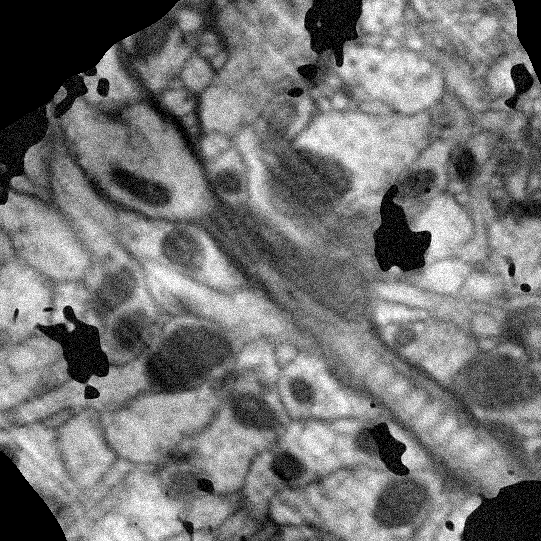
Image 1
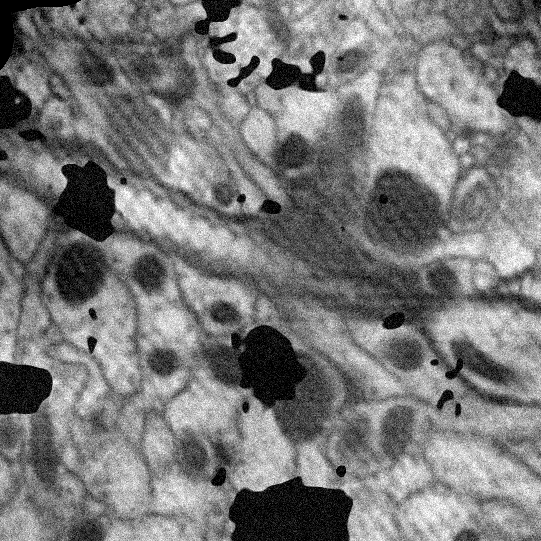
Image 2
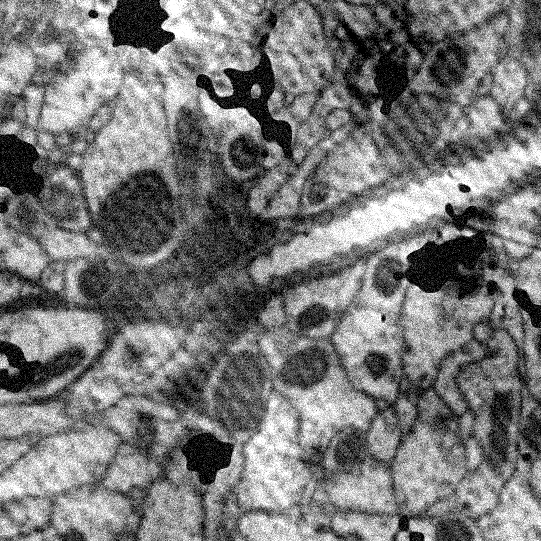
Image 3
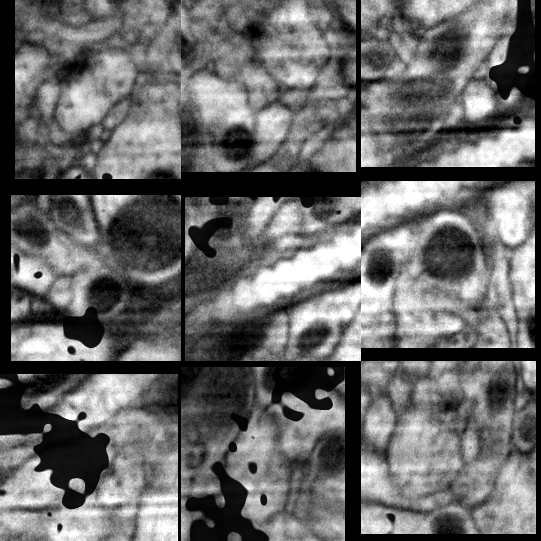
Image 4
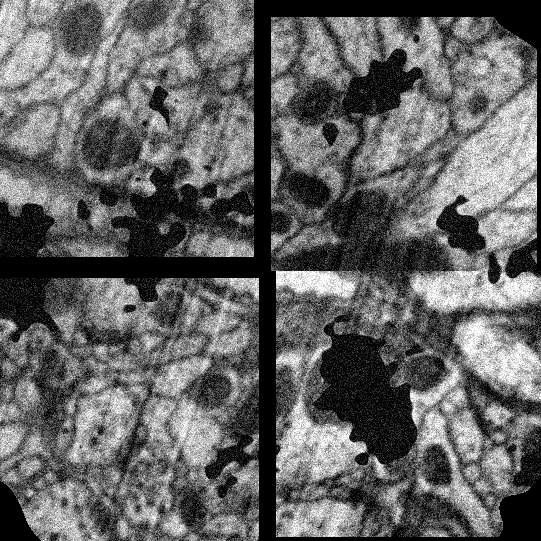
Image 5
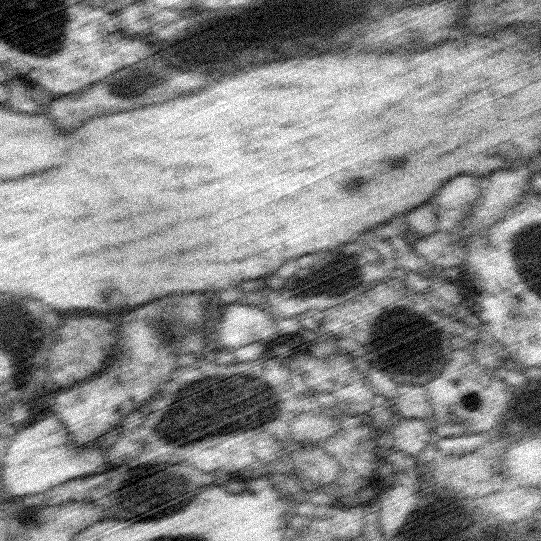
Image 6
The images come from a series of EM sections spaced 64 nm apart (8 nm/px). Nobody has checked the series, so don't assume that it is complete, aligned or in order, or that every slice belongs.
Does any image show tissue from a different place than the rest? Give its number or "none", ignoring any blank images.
6

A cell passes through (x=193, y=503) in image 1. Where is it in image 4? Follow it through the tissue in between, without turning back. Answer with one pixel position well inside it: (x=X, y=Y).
(x=380, y=421)

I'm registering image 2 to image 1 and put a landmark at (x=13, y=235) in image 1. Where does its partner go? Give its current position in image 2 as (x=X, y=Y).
(x=493, y=495)

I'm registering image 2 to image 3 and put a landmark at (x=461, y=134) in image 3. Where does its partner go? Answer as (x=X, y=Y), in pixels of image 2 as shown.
(x=79, y=134)

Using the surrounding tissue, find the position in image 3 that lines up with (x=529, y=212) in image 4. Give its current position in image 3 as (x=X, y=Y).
(x=536, y=225)

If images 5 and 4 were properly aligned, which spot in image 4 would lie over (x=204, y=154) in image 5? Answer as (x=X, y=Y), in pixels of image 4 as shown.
(x=368, y=305)

